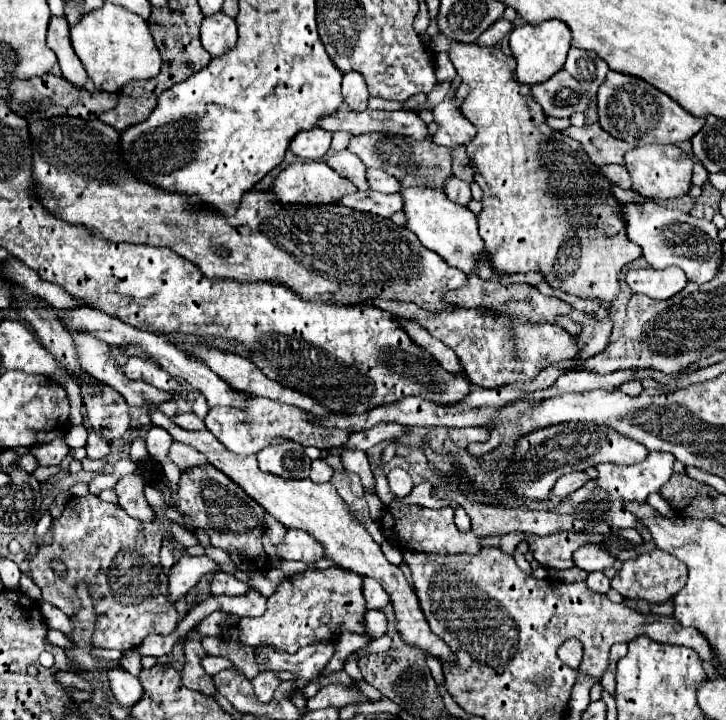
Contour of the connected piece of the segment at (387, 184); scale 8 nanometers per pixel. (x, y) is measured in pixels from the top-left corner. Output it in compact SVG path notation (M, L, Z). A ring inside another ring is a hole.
M367 168L367 182L369 182L369 188L377 190L377 192L385 192L385 194L399 192L397 178L389 176L387 172L383 172L379 168Z

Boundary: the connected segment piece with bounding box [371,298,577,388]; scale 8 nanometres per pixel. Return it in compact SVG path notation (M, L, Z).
M373 298L371 300L373 306L391 312L393 316L401 316L401 318L411 318L417 320L425 330L429 330L429 334L437 340L441 340L443 344L447 344L463 362L467 378L471 380L471 384L483 386L483 388L497 388L501 384L509 384L509 382L525 382L531 380L533 376L537 376L537 372L541 372L543 368L557 364L561 360L569 360L571 356L577 356L577 344L571 338L569 332L565 332L561 326L557 324L529 324L529 322L513 322L509 324L509 320L499 318L493 312L485 312L485 310L449 310L449 312L427 312L423 308L419 308L413 302L399 302L399 300L381 300L381 298Z

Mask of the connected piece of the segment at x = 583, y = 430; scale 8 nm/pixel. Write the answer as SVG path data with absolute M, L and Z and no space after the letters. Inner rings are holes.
M557 424L553 428L543 428L537 432L531 432L529 436L523 436L517 446L513 448L509 468L505 472L505 484L503 488L517 496L527 500L545 500L563 474L585 470L587 466L597 464L637 464L645 460L647 448L643 444L637 444L635 440L629 440L621 436L619 432L613 432L611 428L599 426L599 424Z

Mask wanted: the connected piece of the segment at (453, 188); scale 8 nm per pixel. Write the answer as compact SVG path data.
M449 176L449 180L445 180L445 194L453 200L453 202L459 202L459 204L467 204L471 200L471 190L469 190L469 184L463 182L461 178L457 176Z

